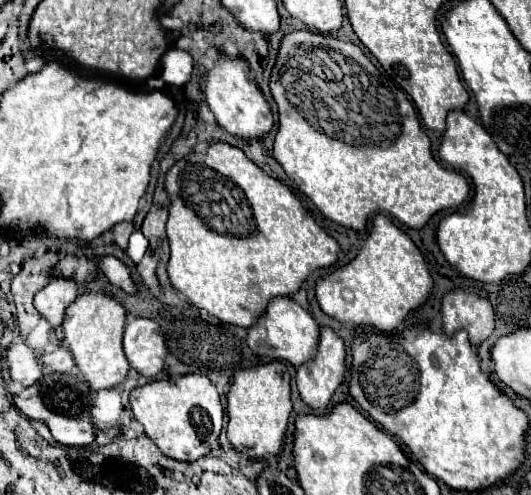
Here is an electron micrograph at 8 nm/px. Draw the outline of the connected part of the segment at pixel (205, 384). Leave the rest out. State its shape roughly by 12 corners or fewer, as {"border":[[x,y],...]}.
{"border":[[204,375],[130,393],[134,417],[178,461],[210,453],[222,403]]}

